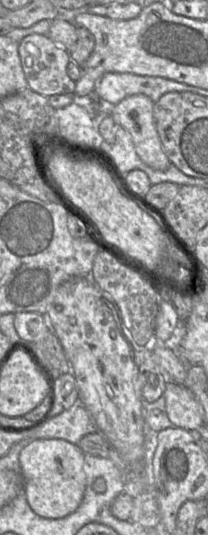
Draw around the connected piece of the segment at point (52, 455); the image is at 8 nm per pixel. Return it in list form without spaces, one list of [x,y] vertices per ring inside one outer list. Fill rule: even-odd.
[[[36,439],[19,454],[24,492],[30,508],[40,517],[59,519],[80,506],[86,490],[85,454],[76,444],[63,439]]]

